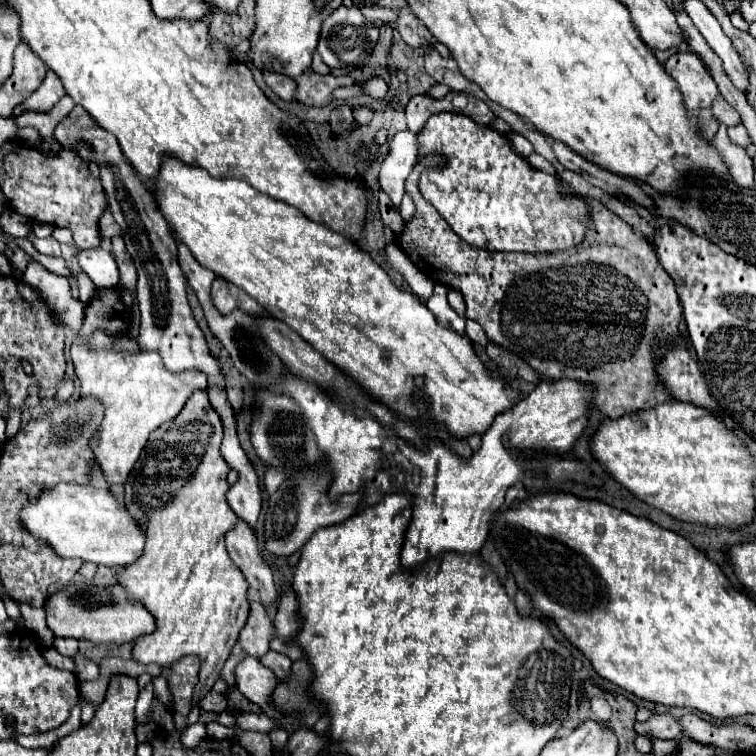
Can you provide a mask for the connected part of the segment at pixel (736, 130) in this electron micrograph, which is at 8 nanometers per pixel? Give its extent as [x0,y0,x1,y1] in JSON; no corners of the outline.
[728,123,750,147]

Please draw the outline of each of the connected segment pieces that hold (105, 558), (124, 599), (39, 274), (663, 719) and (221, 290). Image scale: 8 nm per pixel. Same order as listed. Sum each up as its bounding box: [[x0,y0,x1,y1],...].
[[22,483,146,567],[46,585,156,643],[22,261,86,333],[636,715,682,739],[212,277,238,313]]

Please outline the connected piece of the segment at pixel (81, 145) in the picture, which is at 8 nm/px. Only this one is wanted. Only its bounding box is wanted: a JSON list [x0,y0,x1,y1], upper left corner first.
[52,105,262,529]

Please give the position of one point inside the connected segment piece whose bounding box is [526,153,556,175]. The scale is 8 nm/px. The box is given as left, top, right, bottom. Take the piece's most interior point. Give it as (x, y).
(534, 159)

